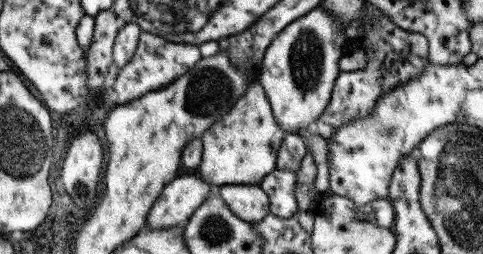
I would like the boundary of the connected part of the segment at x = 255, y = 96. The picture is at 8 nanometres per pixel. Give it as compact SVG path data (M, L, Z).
M258 81L250 84L236 103L200 135L201 161L195 174L217 188L221 185L258 185L276 167L276 153L282 143L281 131Z

